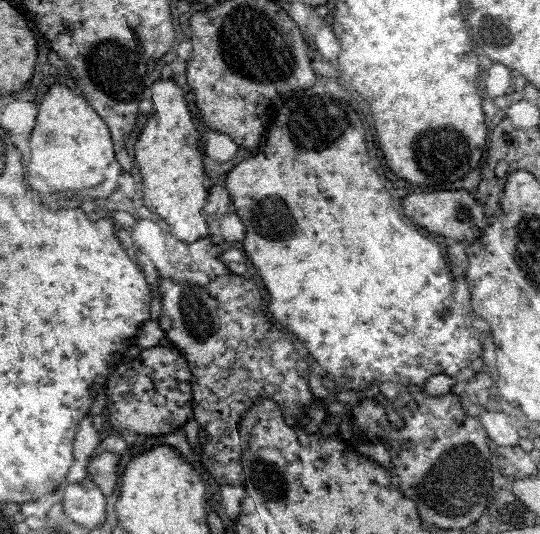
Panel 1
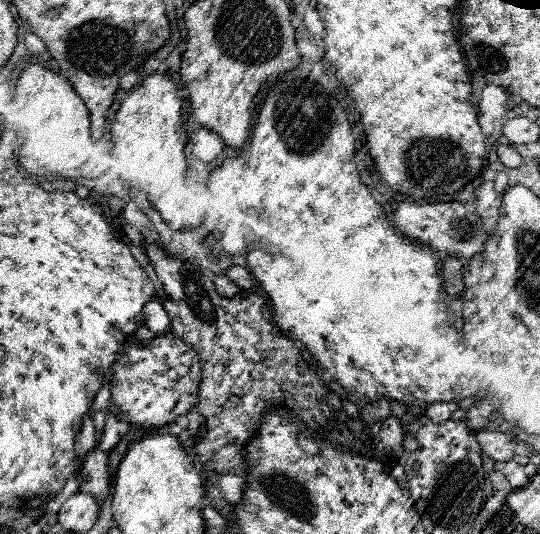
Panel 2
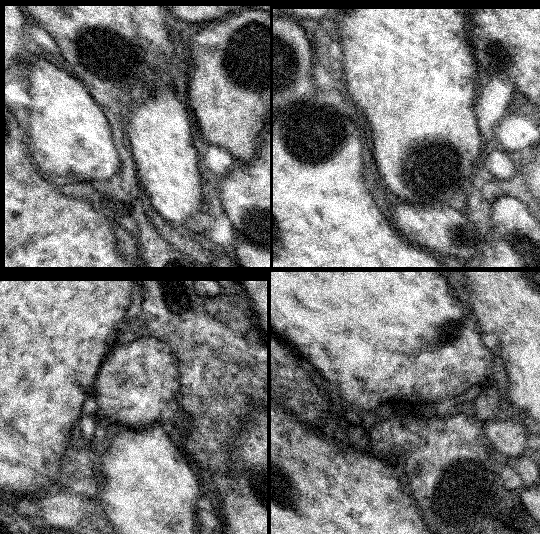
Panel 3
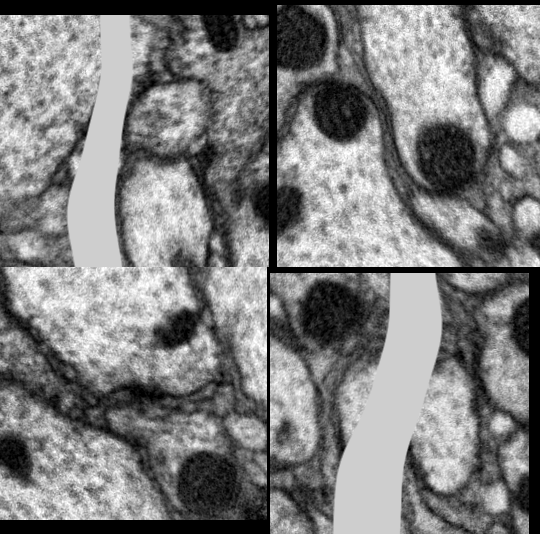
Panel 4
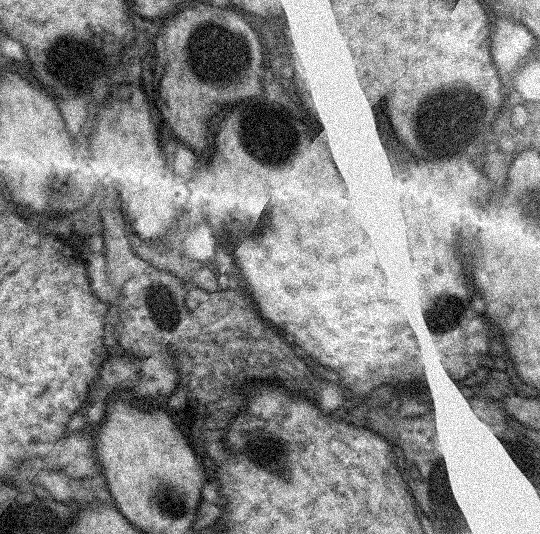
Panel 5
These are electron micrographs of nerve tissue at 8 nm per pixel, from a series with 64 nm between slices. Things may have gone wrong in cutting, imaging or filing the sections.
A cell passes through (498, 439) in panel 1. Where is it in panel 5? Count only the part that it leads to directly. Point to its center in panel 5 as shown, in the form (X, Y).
(534, 414)

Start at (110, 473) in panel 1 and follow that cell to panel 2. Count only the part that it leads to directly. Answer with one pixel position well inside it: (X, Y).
(93, 471)

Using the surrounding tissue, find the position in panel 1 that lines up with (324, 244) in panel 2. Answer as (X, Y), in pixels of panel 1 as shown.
(337, 230)

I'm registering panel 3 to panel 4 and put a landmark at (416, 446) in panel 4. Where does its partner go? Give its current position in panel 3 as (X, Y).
(142, 170)

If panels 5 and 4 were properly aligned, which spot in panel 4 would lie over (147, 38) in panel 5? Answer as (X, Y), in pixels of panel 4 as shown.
(462, 309)

